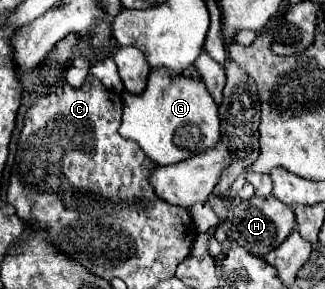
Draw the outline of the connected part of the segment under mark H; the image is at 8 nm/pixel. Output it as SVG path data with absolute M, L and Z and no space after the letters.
M252 196L250 200L242 200L232 206L230 224L232 224L230 228L232 238L242 248L252 252L254 256L264 256L266 252L278 248L278 244L282 244L290 236L290 232L296 226L296 216L294 210L288 204L282 204L276 196L268 196L268 198Z

